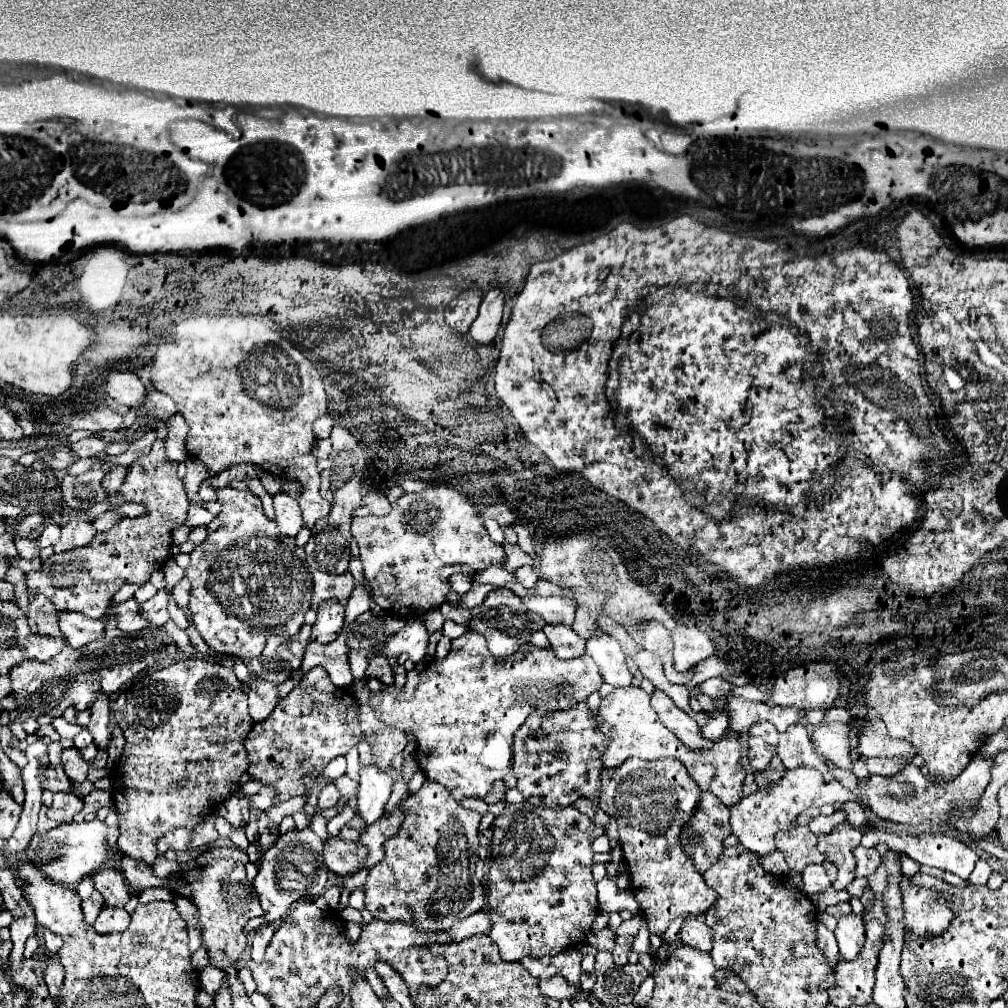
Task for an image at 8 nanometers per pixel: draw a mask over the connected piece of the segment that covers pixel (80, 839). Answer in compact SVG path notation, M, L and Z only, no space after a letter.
M101 820L93 822L73 822L65 824L61 828L49 830L47 834L35 834L29 848L25 850L23 860L37 866L45 878L63 884L63 886L75 886L83 878L91 876L99 866L107 862L107 824Z

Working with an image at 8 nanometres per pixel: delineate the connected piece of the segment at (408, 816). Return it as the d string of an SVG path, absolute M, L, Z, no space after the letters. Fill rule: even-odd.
M425 782L417 794L411 794L405 804L405 822L401 830L385 841L383 862L369 868L365 886L365 908L373 918L383 922L407 922L423 932L449 930L457 920L479 912L485 904L485 892L481 882L475 878L477 862L477 834L481 814L461 808L449 794L449 790L439 782Z

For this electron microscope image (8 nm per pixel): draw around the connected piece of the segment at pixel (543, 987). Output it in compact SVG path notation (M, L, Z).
M557 974L557 976L551 976L547 980L539 980L539 990L541 990L541 994L545 994L549 998L563 1000L563 998L573 998L581 988L579 986L569 986L565 982L565 978L561 978Z

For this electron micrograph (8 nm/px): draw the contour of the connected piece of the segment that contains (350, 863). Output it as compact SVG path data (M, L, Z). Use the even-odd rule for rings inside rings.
M355 816L345 824L339 838L329 838L325 844L325 866L329 870L347 876L365 868L363 862L367 858L367 848L359 842L365 828L367 826L363 826L363 820Z

